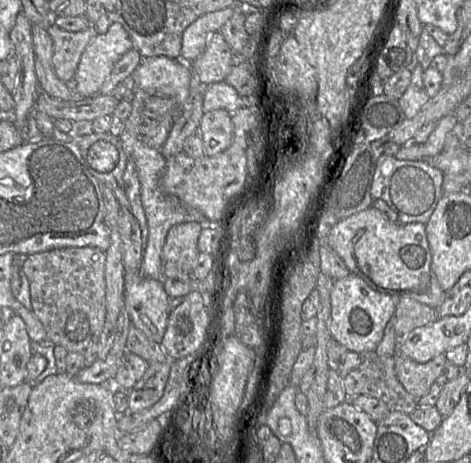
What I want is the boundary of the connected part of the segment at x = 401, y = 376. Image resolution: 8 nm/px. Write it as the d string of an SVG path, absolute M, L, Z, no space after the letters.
M396 345L395 373L405 390L419 399L428 393L435 380L444 373L447 362L445 353L425 363L416 362L399 351Z

